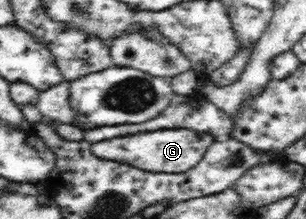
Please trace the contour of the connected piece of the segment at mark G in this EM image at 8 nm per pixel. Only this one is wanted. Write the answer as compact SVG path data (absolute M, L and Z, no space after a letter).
M162 129L162 131L136 133L128 137L94 143L92 153L100 159L120 159L120 161L134 163L134 167L140 167L144 171L176 174L196 167L204 157L206 150L215 141L216 139L209 134L198 133L190 129Z

